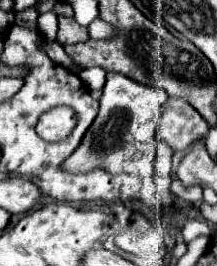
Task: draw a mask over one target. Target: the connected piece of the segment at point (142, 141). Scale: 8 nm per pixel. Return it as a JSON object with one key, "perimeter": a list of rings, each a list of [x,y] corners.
{"perimeter":[[[117,73],[107,75],[107,83],[103,87],[103,93],[99,97],[99,113],[93,121],[93,125],[87,129],[81,145],[69,155],[69,161],[65,161],[65,169],[69,173],[89,173],[89,169],[105,169],[107,173],[119,175],[119,173],[129,173],[129,175],[143,175],[143,169],[149,167],[155,159],[155,131],[161,121],[161,107],[165,103],[165,91],[147,87],[141,83],[135,83],[133,79]]]}

